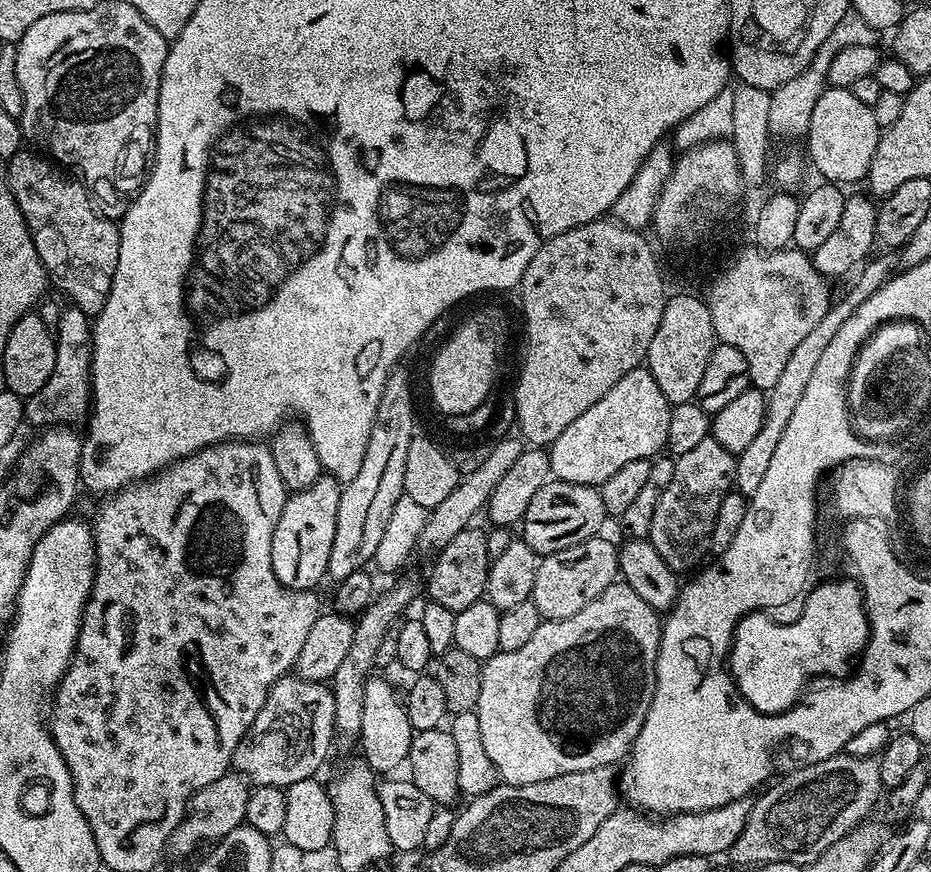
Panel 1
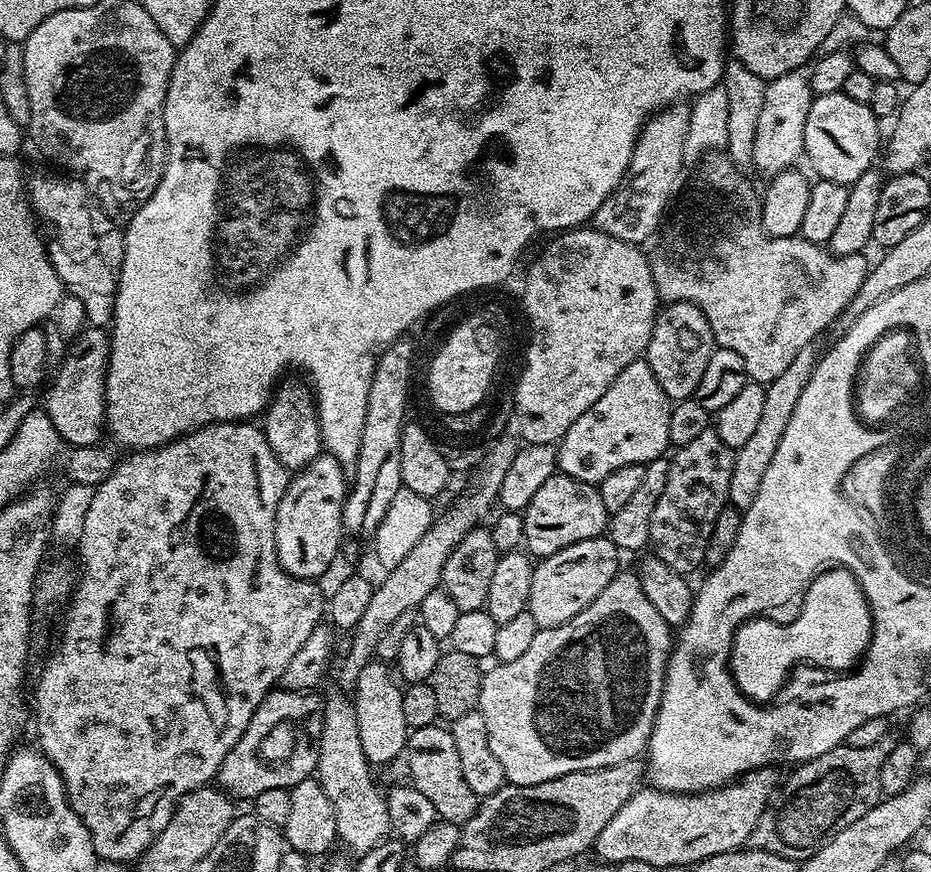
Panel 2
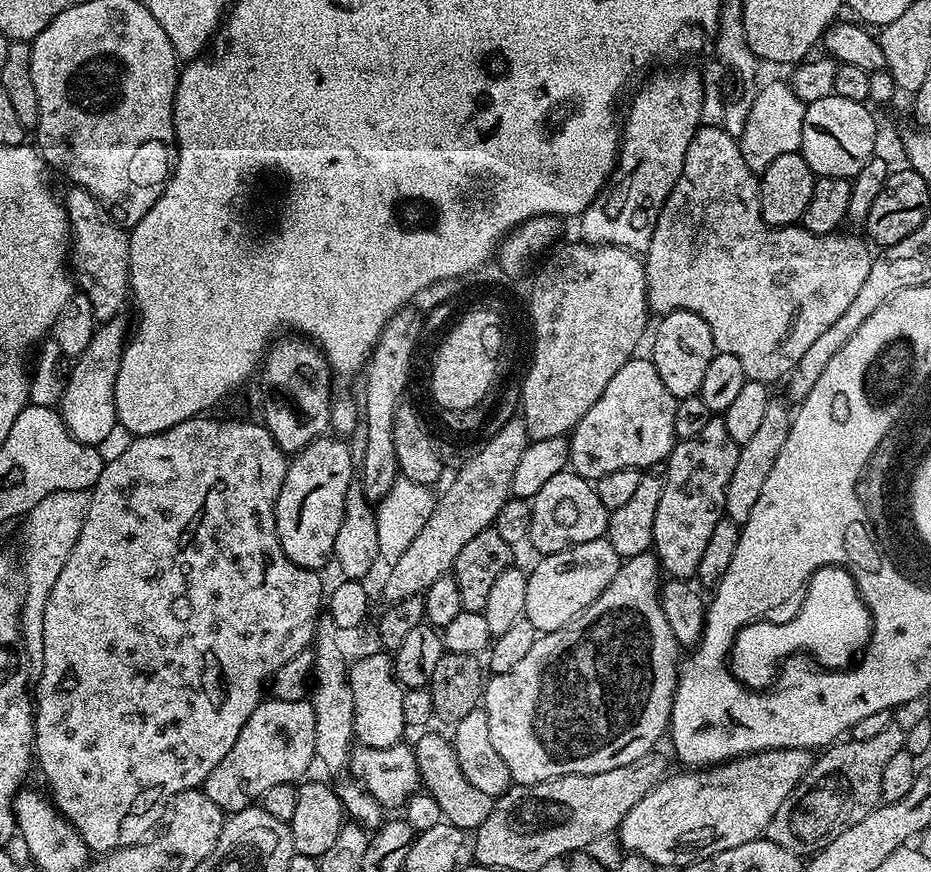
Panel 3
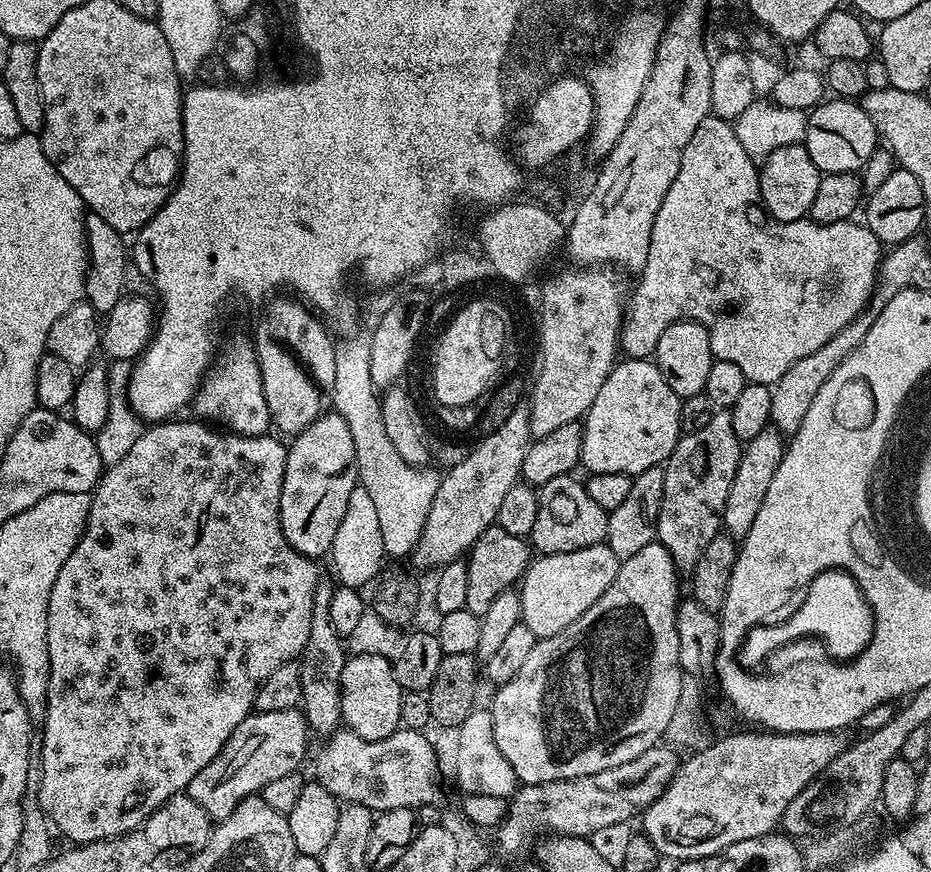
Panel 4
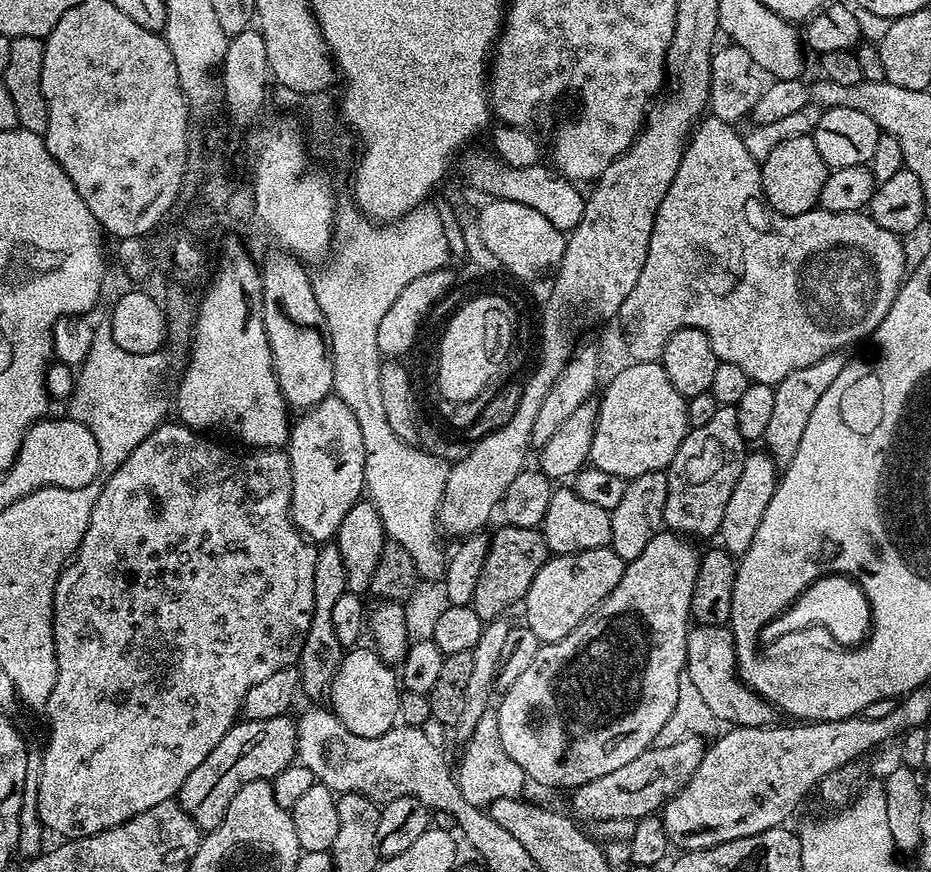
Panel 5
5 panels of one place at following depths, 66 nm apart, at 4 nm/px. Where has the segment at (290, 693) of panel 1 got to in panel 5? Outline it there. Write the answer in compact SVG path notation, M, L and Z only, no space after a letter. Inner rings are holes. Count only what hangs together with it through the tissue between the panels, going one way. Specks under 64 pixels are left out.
M288 716L278 718L262 718L262 722L241 719L206 754L206 762L200 763L190 773L190 778L182 782L178 793L178 803L186 814L205 833L214 831L226 814L226 806L230 806L230 798L238 794L241 784L247 780L271 781L286 766L296 760L296 726Z

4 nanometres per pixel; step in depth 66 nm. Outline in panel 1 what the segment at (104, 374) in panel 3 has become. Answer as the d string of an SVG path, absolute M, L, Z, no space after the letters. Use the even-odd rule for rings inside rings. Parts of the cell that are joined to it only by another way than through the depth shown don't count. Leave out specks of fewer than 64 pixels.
M65 307L55 331L56 362L48 382L36 394L24 401L24 419L27 425L45 427L47 424L59 423L69 426L87 419L91 409L91 349L87 343L82 344L88 336L87 325L76 324L82 320L77 309Z

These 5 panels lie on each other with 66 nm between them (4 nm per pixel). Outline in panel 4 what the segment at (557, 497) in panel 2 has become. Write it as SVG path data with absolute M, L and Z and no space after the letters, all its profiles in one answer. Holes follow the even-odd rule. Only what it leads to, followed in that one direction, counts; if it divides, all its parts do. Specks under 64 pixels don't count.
M575 475L550 478L550 482L539 485L538 512L534 521L530 544L537 553L566 554L570 550L582 550L586 546L602 544L606 541L608 513L590 498L587 487L575 480Z

